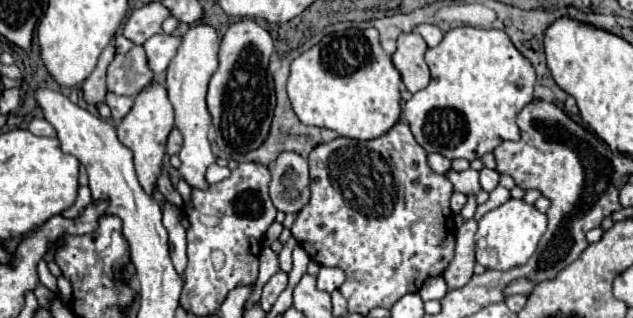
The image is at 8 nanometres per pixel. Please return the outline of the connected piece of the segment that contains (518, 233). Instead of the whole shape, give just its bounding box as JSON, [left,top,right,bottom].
[476,198,546,270]

